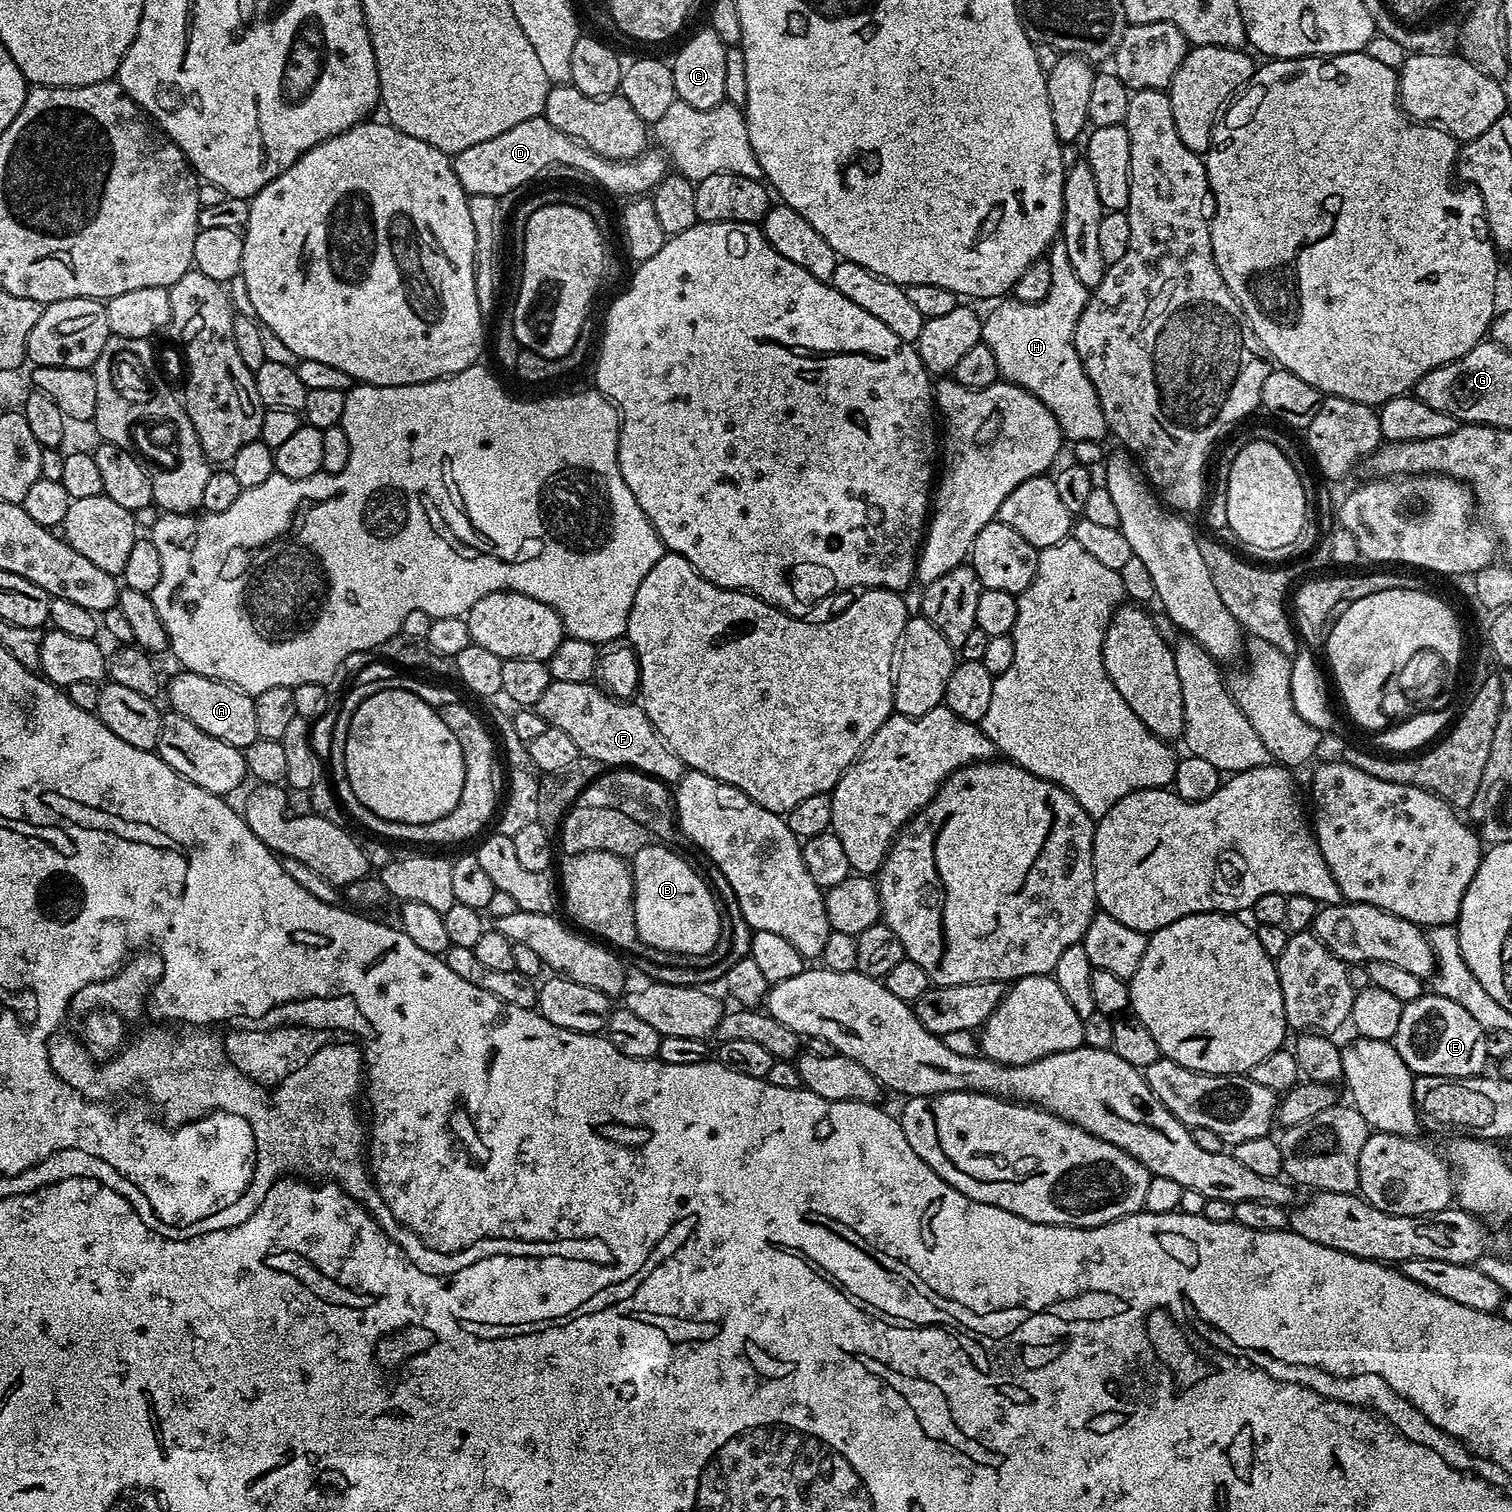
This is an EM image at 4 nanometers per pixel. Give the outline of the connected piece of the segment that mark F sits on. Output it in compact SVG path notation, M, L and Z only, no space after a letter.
M553 680L550 686L546 686L542 698L538 698L534 710L545 720L547 727L570 734L581 756L594 758L602 766L631 768L669 786L675 786L686 771L683 762L654 730L639 703L617 700L595 683Z

